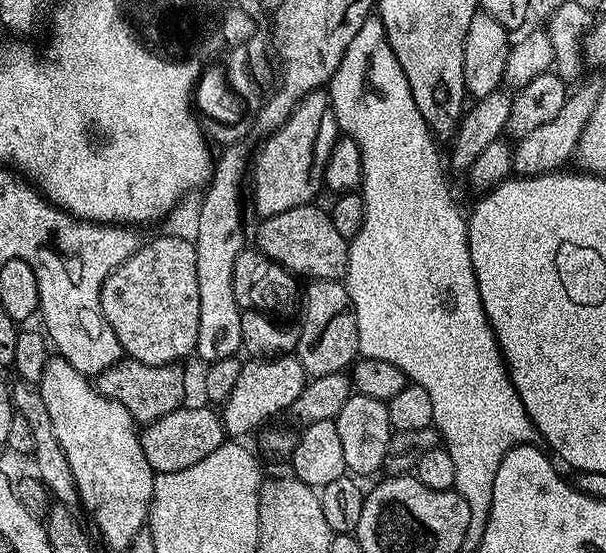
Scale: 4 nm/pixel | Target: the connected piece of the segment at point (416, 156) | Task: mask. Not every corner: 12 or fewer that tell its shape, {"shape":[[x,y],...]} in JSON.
{"shape":[[382,19],[329,80],[360,148],[363,358],[428,388],[470,525],[534,421]]}

